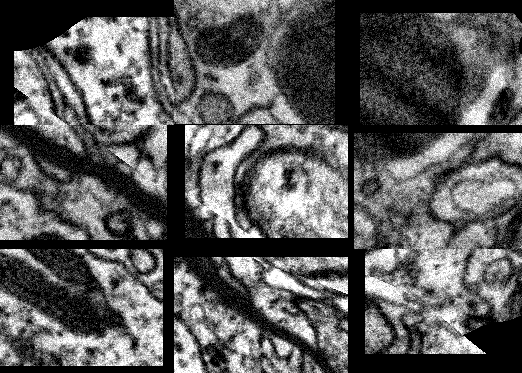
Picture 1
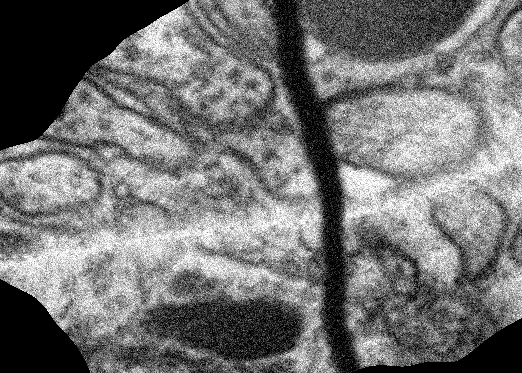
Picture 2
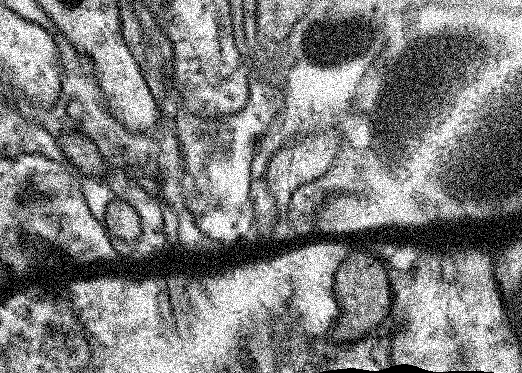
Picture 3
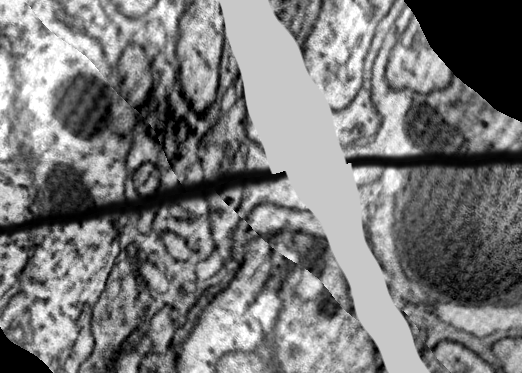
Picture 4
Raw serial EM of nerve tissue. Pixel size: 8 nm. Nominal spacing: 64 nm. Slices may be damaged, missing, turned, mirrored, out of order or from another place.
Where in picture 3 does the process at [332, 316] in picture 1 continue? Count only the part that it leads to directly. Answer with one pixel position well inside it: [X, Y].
[363, 289]

